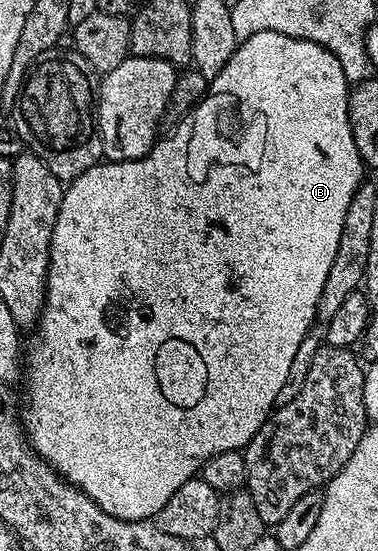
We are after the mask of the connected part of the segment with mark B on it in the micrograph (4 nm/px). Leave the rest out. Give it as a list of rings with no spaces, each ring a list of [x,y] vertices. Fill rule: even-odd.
[[[263,31],[254,33],[254,37],[243,40],[237,46],[236,51],[230,57],[226,69],[218,73],[218,77],[210,80],[211,93],[204,96],[197,103],[195,109],[181,119],[175,131],[165,134],[157,141],[147,155],[141,159],[131,159],[114,163],[101,161],[94,164],[86,173],[82,173],[77,179],[71,180],[65,186],[62,205],[58,209],[58,221],[54,221],[54,233],[50,237],[50,261],[48,262],[48,280],[44,290],[44,309],[40,312],[39,320],[34,328],[32,340],[26,343],[26,379],[28,375],[28,404],[22,407],[22,422],[28,437],[28,443],[36,450],[36,454],[52,466],[66,483],[71,483],[80,491],[90,497],[110,517],[118,517],[126,521],[148,521],[174,497],[182,485],[186,485],[188,479],[197,478],[198,472],[203,468],[204,462],[218,453],[227,451],[240,451],[248,446],[248,443],[258,433],[260,426],[268,420],[276,407],[278,393],[282,393],[282,384],[290,373],[290,361],[294,361],[294,353],[298,353],[298,345],[302,345],[302,337],[306,337],[308,331],[313,330],[317,322],[316,306],[318,297],[322,297],[322,285],[326,285],[326,276],[330,274],[330,265],[334,261],[334,253],[338,253],[338,241],[342,241],[342,221],[346,221],[346,209],[350,209],[352,193],[356,191],[362,182],[360,170],[362,164],[360,154],[354,145],[354,133],[350,129],[350,117],[348,116],[348,93],[350,84],[346,73],[342,73],[342,65],[338,65],[338,57],[327,51],[322,45],[305,39],[286,37],[282,33]]]

